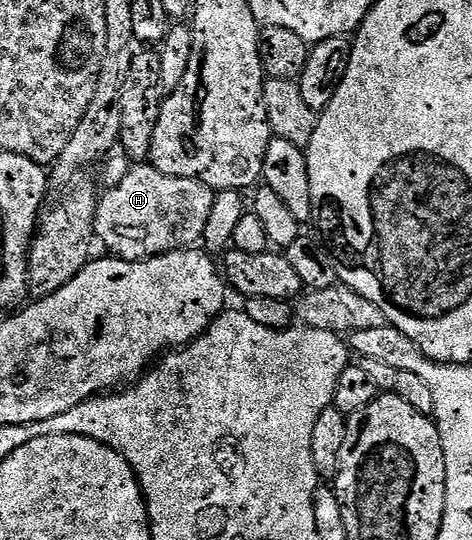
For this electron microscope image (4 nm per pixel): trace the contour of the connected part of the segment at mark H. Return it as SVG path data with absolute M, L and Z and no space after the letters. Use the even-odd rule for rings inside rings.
M139 164L135 168L136 170L129 171L107 195L103 194L98 199L96 239L100 243L103 241L114 257L124 258L126 262L140 262L146 258L156 258L159 254L194 247L203 237L205 224L209 224L209 212L213 212L216 191L195 176L180 176L175 172L162 174L150 164Z

